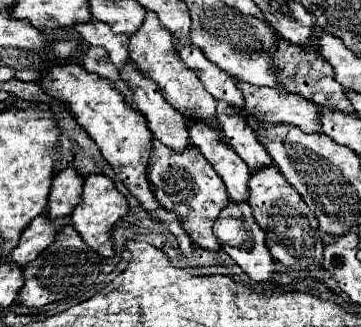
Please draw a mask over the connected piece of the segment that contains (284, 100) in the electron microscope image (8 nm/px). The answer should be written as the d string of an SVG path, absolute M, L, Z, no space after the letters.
M240 83L238 87L244 93L246 113L262 117L266 123L290 123L298 125L306 133L320 131L320 107L298 97L294 93L270 89L270 87L254 87L250 83Z

